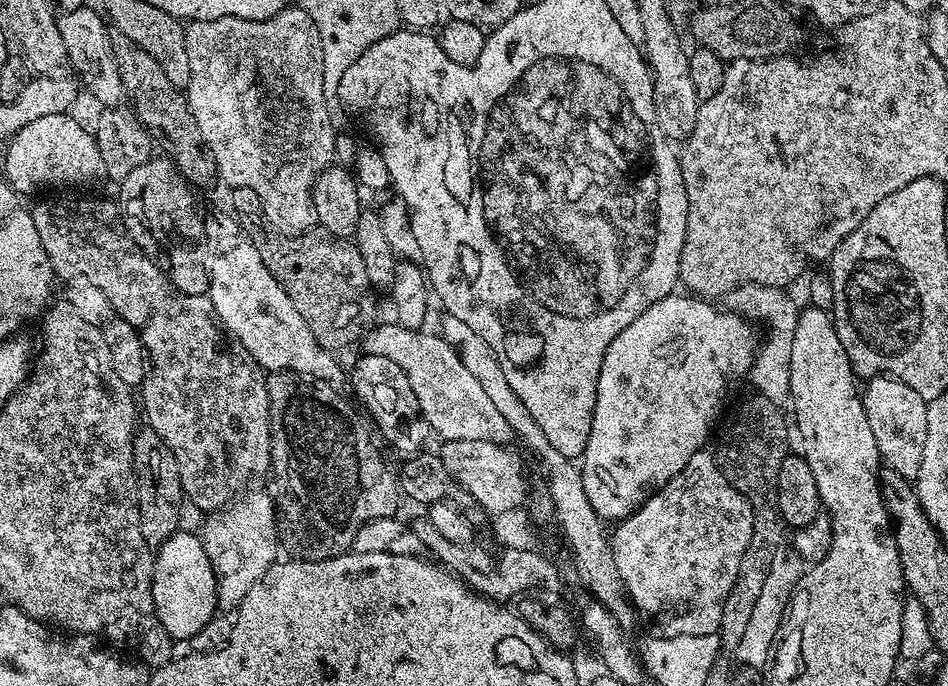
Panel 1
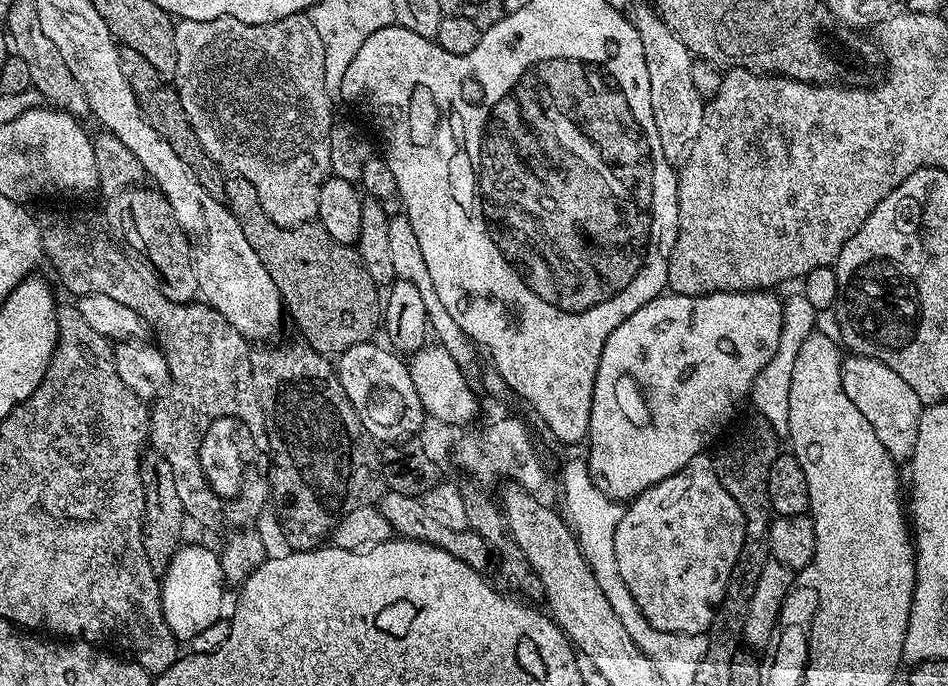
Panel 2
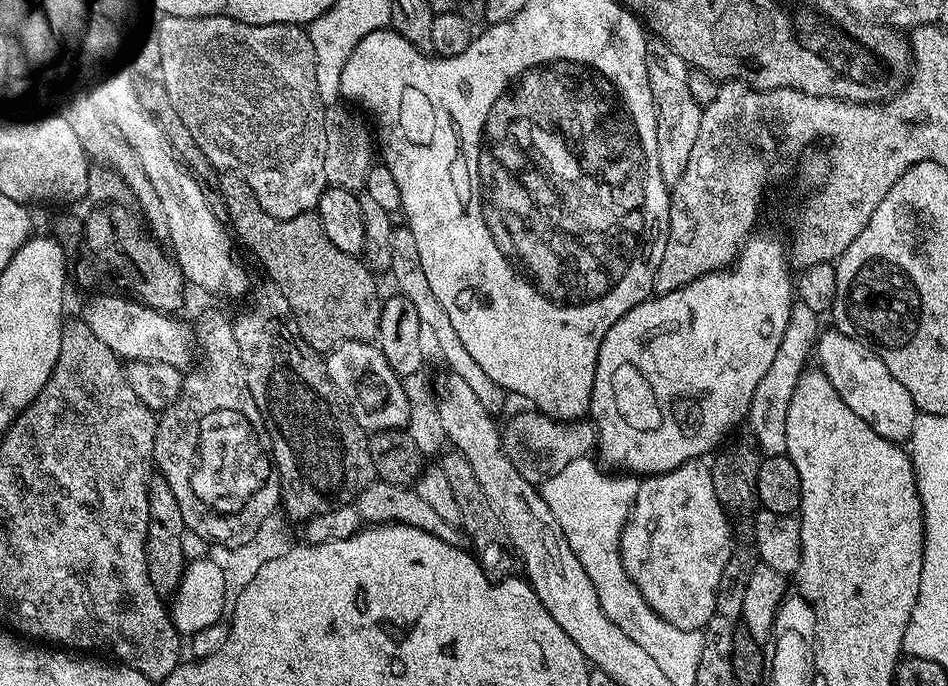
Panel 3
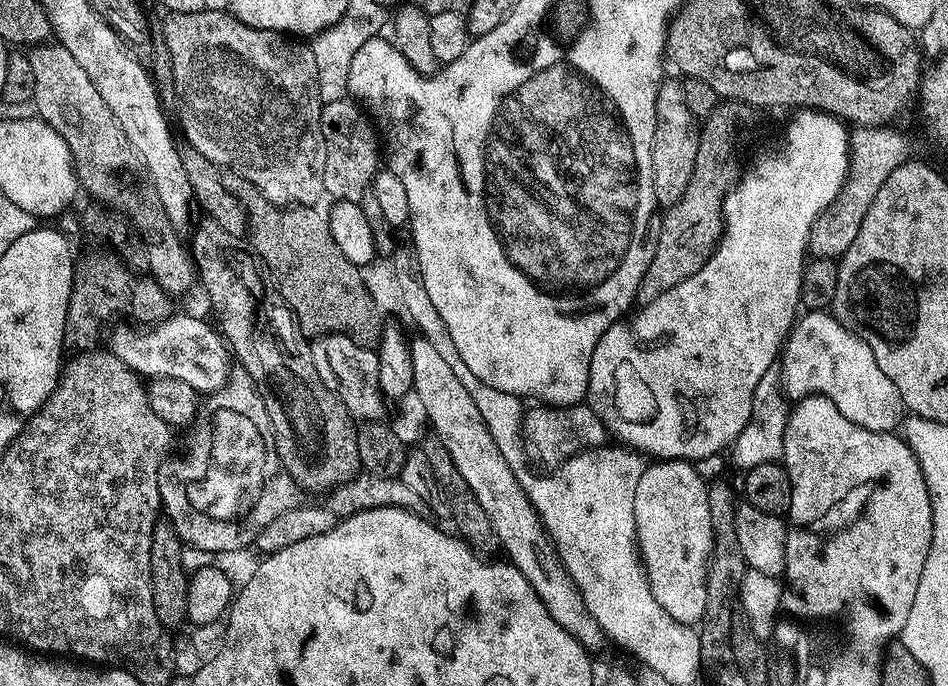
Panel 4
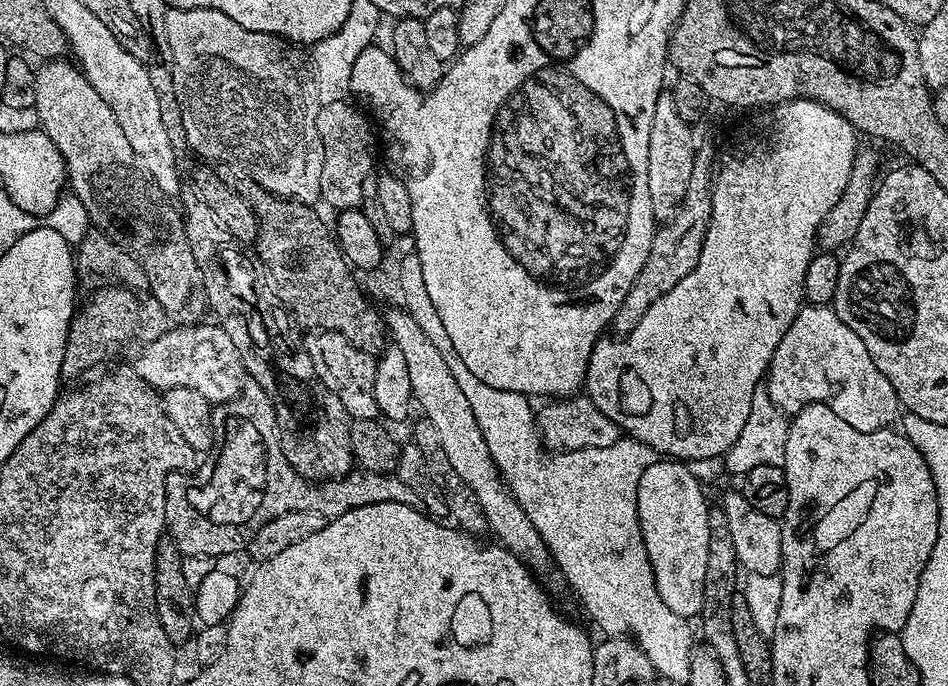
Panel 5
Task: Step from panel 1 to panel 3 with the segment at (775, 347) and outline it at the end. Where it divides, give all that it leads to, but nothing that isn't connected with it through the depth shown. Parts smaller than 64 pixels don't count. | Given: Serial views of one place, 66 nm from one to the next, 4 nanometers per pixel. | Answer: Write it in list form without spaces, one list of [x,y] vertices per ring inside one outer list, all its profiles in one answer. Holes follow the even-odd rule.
[[[799,302],[793,303],[792,317],[782,338],[780,352],[774,354],[774,362],[770,362],[770,370],[766,370],[762,382],[758,382],[758,387],[754,389],[747,423],[752,424],[752,436],[764,456],[782,456],[786,453],[786,414],[790,414],[790,398],[794,398],[798,378],[806,366],[804,359],[807,356],[809,359],[810,347],[818,336],[816,320],[818,313],[810,310],[810,306]]]

